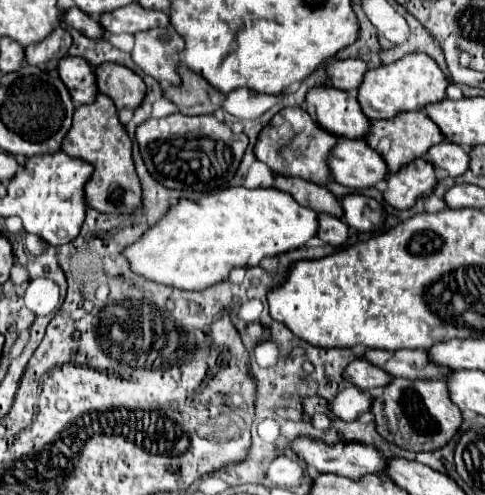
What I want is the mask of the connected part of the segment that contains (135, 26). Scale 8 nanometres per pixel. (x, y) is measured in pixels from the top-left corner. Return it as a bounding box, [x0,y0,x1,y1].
[100,3,170,33]

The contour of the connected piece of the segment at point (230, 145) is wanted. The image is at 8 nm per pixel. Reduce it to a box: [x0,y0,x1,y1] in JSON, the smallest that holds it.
[136,113,248,193]

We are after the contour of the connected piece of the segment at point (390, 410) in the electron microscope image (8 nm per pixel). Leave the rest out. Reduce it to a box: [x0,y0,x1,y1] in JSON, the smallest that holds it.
[372,379,462,451]

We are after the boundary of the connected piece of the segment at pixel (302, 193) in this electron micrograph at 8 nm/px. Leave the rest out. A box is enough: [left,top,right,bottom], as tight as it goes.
[274,175,344,217]

